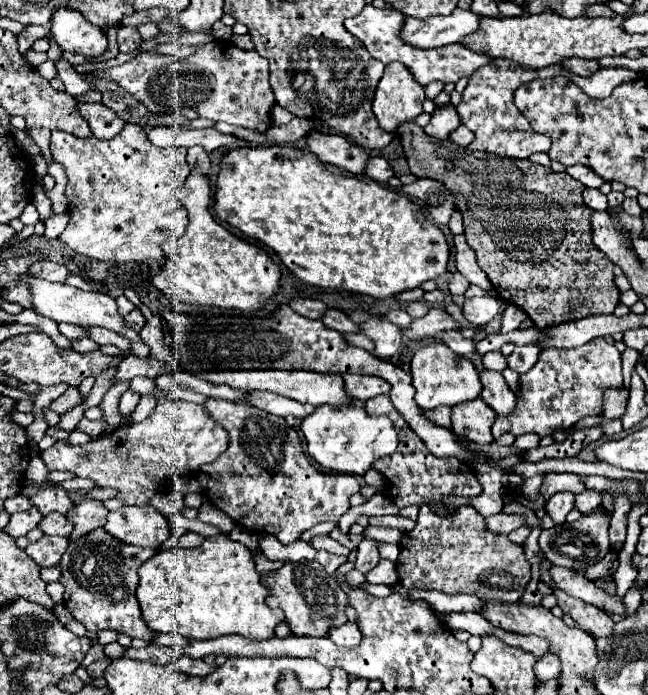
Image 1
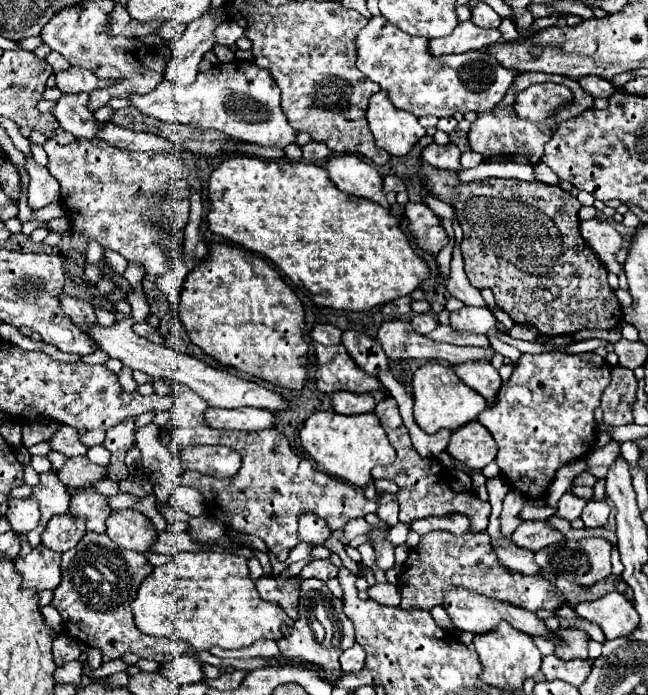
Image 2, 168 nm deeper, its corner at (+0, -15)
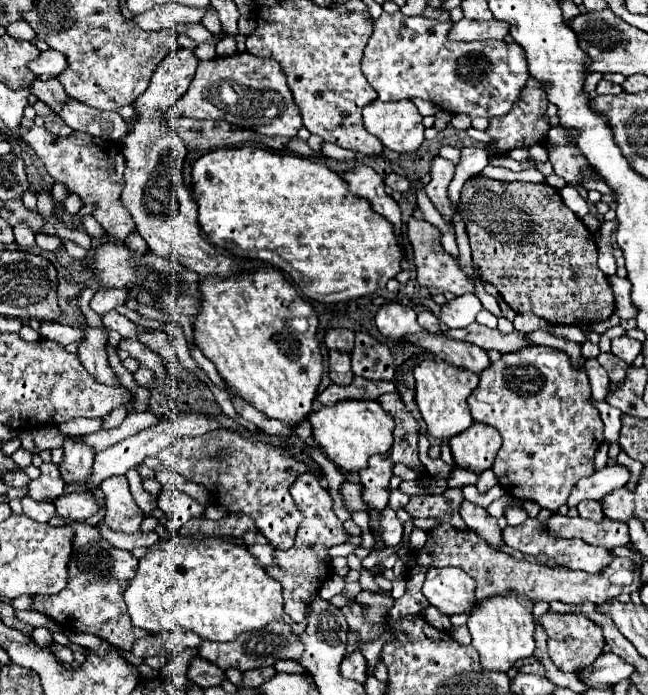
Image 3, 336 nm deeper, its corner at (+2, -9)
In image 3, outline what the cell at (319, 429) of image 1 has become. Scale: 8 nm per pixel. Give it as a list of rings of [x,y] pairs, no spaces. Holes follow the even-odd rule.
[[[344,400],[332,408],[322,406],[320,410],[308,414],[308,422],[312,426],[312,438],[316,446],[340,470],[346,472],[362,470],[362,466],[368,466],[370,456],[384,454],[392,448],[394,420],[374,400]]]

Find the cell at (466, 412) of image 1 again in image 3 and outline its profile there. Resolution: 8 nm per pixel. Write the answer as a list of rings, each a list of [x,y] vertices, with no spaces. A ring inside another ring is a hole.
[[[474,422],[468,430],[450,438],[448,444],[456,460],[456,466],[480,474],[492,466],[496,452],[500,450],[502,438],[496,428]]]

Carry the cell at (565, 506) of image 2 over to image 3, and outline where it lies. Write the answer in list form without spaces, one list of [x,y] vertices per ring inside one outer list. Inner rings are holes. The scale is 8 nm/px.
[[[620,464],[604,466],[596,470],[592,476],[582,478],[578,486],[574,486],[574,490],[570,492],[570,498],[566,504],[574,508],[582,500],[602,500],[610,490],[622,488],[628,482],[628,478],[630,478],[630,472],[626,466],[620,466]]]

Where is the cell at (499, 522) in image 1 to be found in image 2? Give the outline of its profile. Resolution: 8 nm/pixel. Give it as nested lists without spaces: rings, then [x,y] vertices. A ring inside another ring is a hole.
[[[528,520],[516,528],[516,532],[512,534],[512,540],[516,544],[520,544],[520,548],[528,548],[532,552],[538,552],[550,544],[562,542],[564,536],[556,528],[552,528],[548,522]]]

